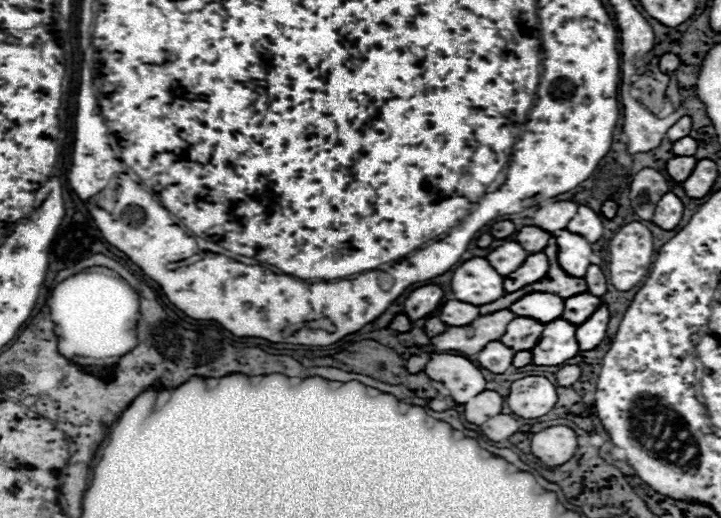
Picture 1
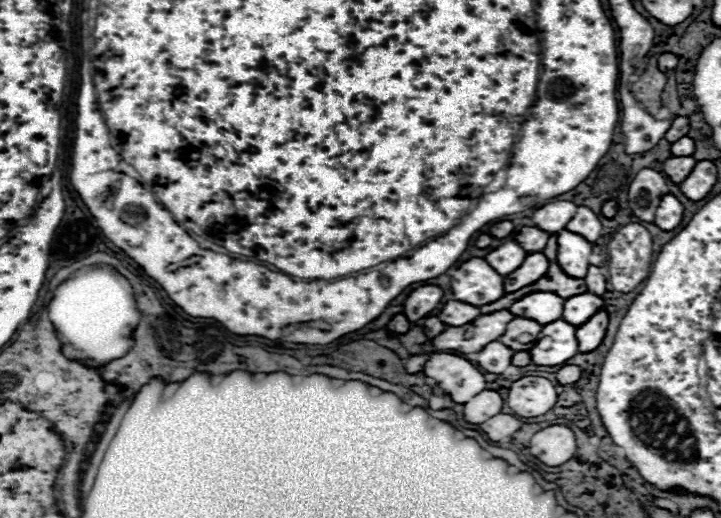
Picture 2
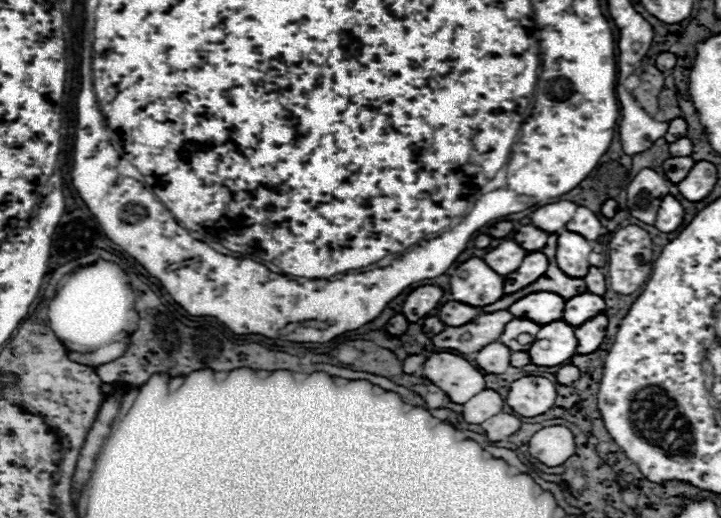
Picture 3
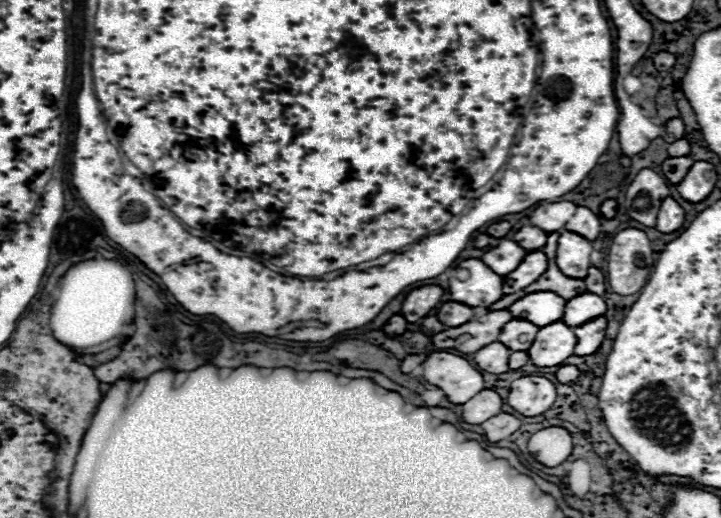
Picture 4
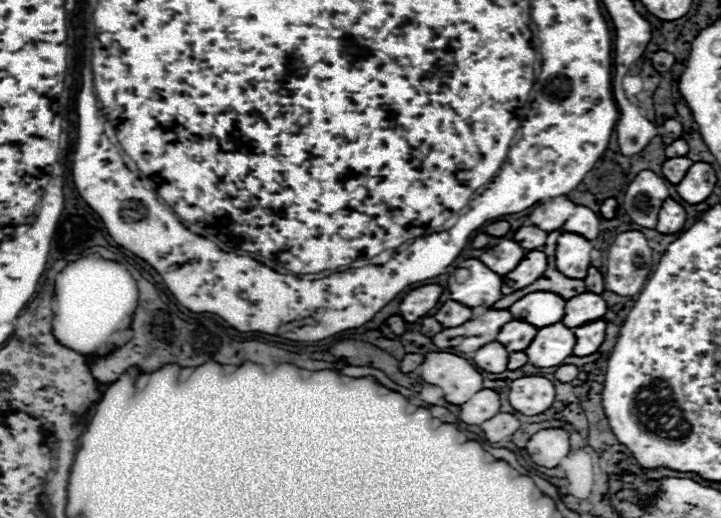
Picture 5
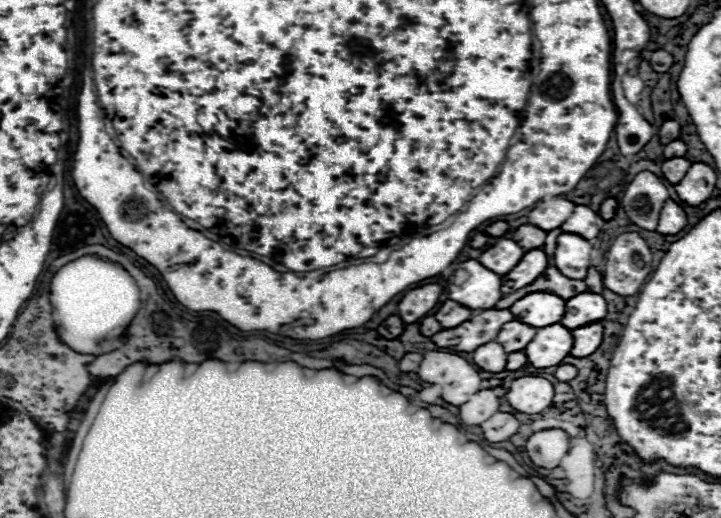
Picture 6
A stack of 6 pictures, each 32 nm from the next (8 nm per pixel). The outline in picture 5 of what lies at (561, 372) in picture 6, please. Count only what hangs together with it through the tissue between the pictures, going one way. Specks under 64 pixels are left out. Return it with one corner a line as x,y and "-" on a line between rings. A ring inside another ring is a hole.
564,364
564,366
560,366
560,368
556,370
556,378
558,378
560,382
572,382
576,376
578,376
578,368
572,366
572,364

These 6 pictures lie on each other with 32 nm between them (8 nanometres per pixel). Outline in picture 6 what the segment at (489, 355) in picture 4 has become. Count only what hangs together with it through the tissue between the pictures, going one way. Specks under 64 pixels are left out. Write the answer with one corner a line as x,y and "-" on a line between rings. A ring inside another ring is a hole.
488,342
472,352
472,360
486,372
502,372
506,364
506,352
498,342

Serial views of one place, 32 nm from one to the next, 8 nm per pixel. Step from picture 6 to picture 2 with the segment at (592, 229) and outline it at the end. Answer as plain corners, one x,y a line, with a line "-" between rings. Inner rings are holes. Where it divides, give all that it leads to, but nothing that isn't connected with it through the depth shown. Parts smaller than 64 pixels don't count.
578,208
576,216
566,224
566,230
584,236
590,242
596,242
602,236
600,218
590,208

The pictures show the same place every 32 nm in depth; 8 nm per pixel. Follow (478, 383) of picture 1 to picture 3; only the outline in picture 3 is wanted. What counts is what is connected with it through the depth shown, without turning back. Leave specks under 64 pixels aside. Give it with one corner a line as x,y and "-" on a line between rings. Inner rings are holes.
434,352
422,368
424,378
442,388
456,404
464,404
486,388
484,376
468,360
448,352

